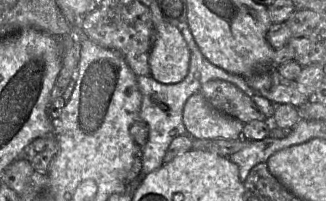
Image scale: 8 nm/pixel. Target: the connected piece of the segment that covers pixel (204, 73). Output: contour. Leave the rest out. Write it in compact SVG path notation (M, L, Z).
M187 22L179 24L178 29L182 33L190 50L189 70L185 79L176 84L163 84L155 80L151 75L136 77L141 93L139 117L148 125L148 139L143 147L141 156L142 170L137 177L139 184L141 184L147 174L157 170L164 164L163 158L172 140L177 136L188 134L182 118L184 105L191 95L199 93L201 86L210 80L223 80L237 86L249 96L258 110L272 122L275 105L271 101L247 85L244 77L228 73L222 68L210 63L198 48Z

